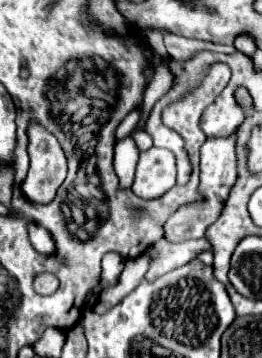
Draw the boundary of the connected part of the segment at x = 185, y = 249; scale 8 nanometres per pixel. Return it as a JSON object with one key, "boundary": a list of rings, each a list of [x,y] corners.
{"boundary":[[[208,238],[188,240],[188,242],[180,242],[180,244],[170,244],[166,240],[158,240],[152,248],[146,250],[148,254],[154,254],[150,270],[146,272],[146,280],[156,280],[162,274],[188,264],[202,250],[212,250],[212,244],[208,244]]]}

